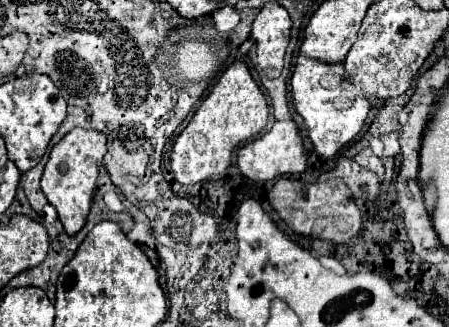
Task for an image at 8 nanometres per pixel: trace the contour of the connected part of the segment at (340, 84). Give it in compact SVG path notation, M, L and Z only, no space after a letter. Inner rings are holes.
M299 55L295 71L291 77L291 93L297 113L305 119L309 137L315 145L315 151L323 158L334 158L343 145L357 137L365 117L371 109L371 103L347 83L343 73L343 59L339 63L323 63L311 57Z

